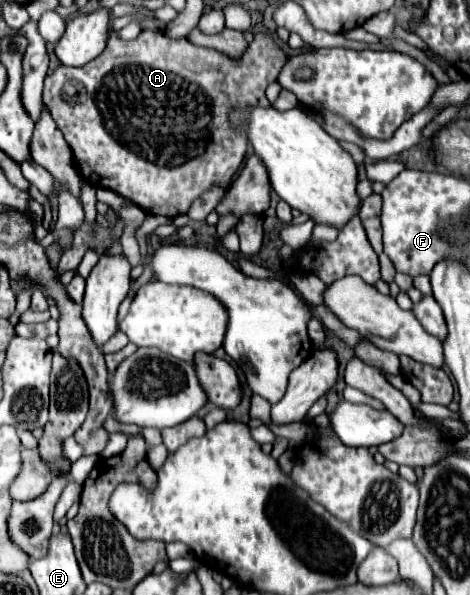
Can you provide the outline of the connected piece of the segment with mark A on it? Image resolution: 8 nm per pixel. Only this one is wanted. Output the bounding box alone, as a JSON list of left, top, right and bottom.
[44,29,286,219]

